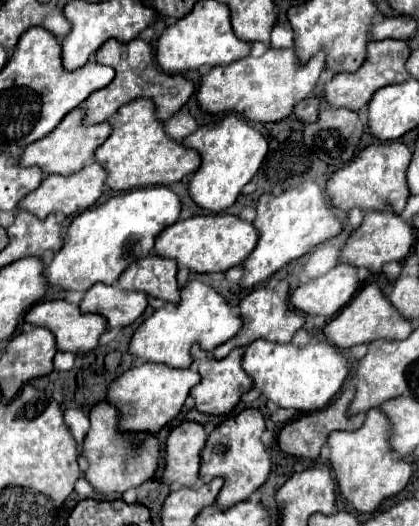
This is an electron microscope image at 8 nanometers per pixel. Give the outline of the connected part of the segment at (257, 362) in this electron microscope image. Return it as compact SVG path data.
M257 339L245 349L243 369L251 377L253 387L259 389L277 407L311 413L325 407L331 397L341 389L349 373L349 363L333 345L323 341L295 347L291 343L281 345Z

